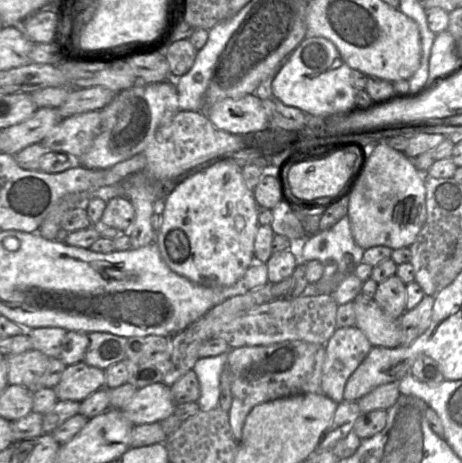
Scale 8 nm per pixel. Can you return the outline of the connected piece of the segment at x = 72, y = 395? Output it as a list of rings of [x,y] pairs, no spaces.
[[[84,361],[67,366],[60,382],[53,388],[59,401],[82,402],[105,387],[105,370],[87,365]]]

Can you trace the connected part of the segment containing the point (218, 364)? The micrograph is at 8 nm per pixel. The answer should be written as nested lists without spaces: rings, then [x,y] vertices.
[[[225,352],[218,356],[199,358],[193,367],[200,383],[200,397],[197,403],[201,411],[209,411],[218,407],[220,376],[227,362],[227,354],[228,352]]]

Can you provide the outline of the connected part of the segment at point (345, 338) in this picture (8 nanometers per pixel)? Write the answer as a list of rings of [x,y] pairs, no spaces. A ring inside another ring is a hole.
[[[355,325],[337,328],[325,344],[322,367],[322,393],[339,404],[349,377],[373,348],[366,335]]]

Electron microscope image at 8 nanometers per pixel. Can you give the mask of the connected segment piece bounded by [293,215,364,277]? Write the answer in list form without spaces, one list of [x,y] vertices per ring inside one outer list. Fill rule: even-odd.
[[[347,215],[329,229],[307,236],[301,244],[293,247],[297,250],[301,262],[309,262],[311,260],[321,261],[324,265],[323,276],[328,277],[331,277],[335,273],[347,273],[352,268],[344,260],[345,253],[352,254],[352,263],[354,266],[362,262],[364,254],[364,249],[357,245],[353,238],[349,217]]]

